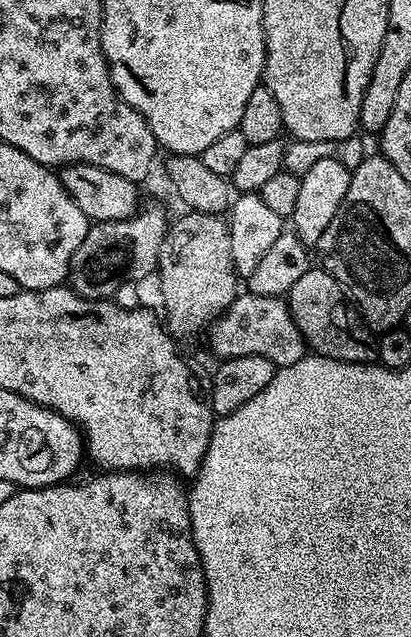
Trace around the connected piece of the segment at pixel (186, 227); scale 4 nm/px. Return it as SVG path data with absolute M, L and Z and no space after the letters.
M185 211L182 214L174 225L172 222L165 230L155 274L156 280L161 280L164 320L170 334L178 338L189 337L212 325L227 307L231 307L239 292L228 220L215 213Z

